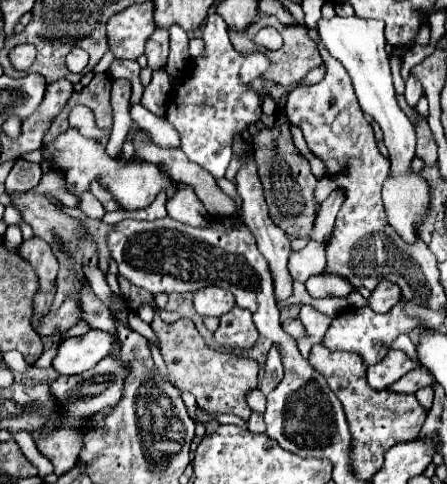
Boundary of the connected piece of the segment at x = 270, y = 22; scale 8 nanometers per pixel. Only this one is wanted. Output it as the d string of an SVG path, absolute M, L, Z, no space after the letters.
M267 16L267 18L261 18L261 20L257 20L257 22L253 22L253 24L249 26L249 30L245 30L245 32L241 32L241 34L237 34L237 32L229 32L233 46L235 46L237 50L241 50L243 54L245 54L245 52L249 54L251 38L255 36L255 30L259 30L259 28L263 28L263 26L273 26L273 28L277 28L279 34L283 36L283 46L281 46L279 50L275 50L275 52L271 52L271 50L261 50L261 52L269 58L269 62L271 62L271 66L267 68L267 72L265 72L261 78L263 78L263 80L271 80L271 82L275 82L275 84L287 88L287 94L289 94L289 92L291 92L291 90L293 90L293 88L295 88L295 86L307 76L309 70L313 70L313 68L317 68L317 66L323 66L321 54L319 54L315 42L307 36L307 30L305 30L305 28L301 28L301 26L287 26L287 24L281 24L281 22L277 22L275 16Z

